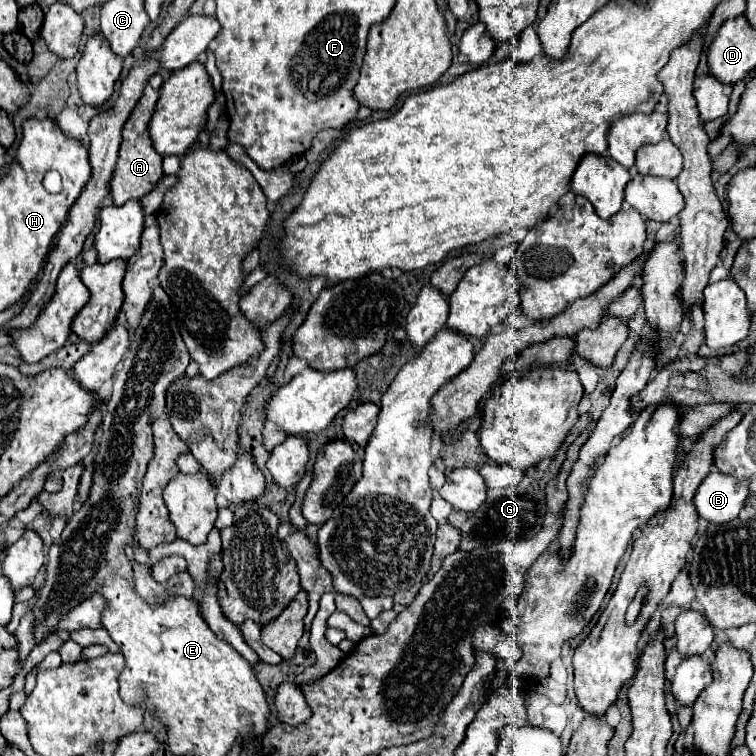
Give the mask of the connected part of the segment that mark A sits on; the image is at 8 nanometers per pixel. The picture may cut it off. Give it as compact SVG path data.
M160 73L152 75L144 87L142 97L138 99L136 107L132 109L128 121L124 123L124 131L122 131L122 143L120 143L120 151L118 151L118 163L110 181L110 195L114 199L116 205L124 205L128 199L140 199L144 197L148 191L154 189L156 181L162 177L162 157L152 149L150 143L150 135L148 135L148 121L152 115L152 109L158 101L158 91L162 85L162 77Z

